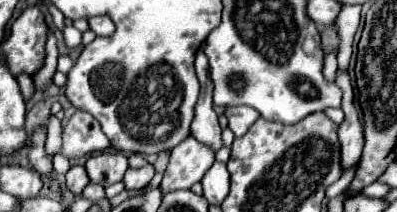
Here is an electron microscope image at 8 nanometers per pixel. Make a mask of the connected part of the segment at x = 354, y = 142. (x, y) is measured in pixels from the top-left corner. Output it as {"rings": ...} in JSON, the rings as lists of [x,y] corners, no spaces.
{"rings":[[[337,72],[337,86],[343,90],[343,122],[339,126],[339,142],[341,142],[341,166],[343,172],[353,168],[359,158],[361,158],[361,148],[363,148],[363,126],[357,118],[357,112],[353,108],[353,88],[349,82],[349,74],[339,74]]]}

